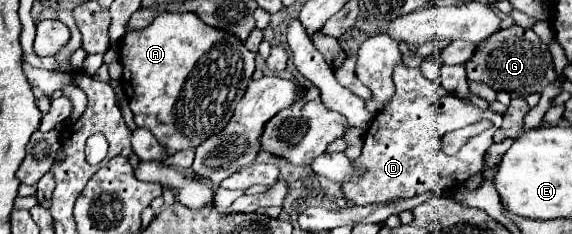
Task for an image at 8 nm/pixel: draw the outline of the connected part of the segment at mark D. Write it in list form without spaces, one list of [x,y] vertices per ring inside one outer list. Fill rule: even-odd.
[[[402,62],[394,66],[392,74],[396,92],[380,114],[366,130],[362,154],[354,160],[356,174],[342,182],[344,198],[356,206],[386,204],[392,200],[406,200],[424,192],[452,190],[464,184],[470,176],[482,172],[482,158],[492,144],[494,132],[502,124],[502,116],[490,110],[482,110],[462,98],[446,92],[432,80],[428,80],[420,68],[408,68]],[[478,120],[490,120],[492,130],[482,132],[462,146],[462,152],[448,156],[440,148],[440,138],[450,132],[474,124]]]

